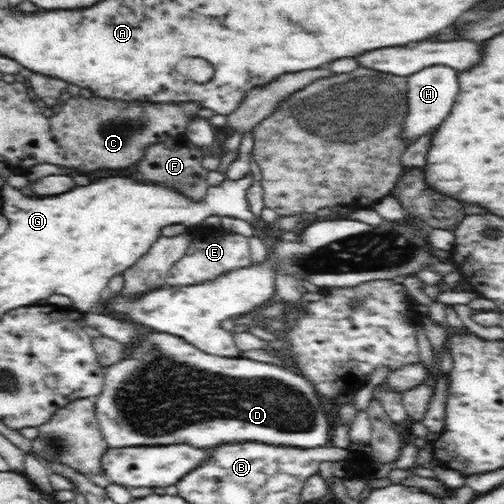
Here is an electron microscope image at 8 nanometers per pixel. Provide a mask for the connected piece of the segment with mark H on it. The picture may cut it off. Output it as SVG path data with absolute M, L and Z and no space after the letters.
M437 65L414 72L405 78L408 83L408 112L404 116L402 138L408 141L409 145L416 142L418 138L430 134L448 116L458 96L457 74L456 70L448 66Z

